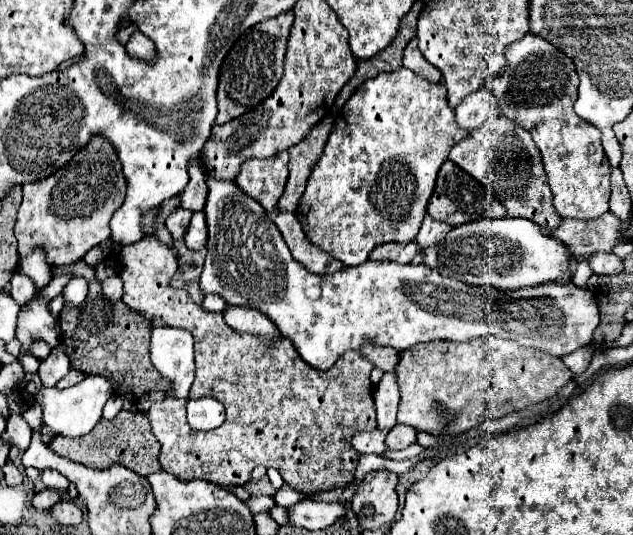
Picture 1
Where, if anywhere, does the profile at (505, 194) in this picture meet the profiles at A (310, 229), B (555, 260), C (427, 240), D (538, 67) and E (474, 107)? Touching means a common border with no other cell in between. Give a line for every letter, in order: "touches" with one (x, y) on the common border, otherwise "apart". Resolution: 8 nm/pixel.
A: touches (454, 144)
B: touches (530, 220)
C: apart
D: touches (541, 161)
E: touches (478, 127)

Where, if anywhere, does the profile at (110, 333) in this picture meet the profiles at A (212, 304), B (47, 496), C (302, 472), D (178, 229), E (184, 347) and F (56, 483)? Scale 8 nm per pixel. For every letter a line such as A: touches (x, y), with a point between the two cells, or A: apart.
A: apart
B: apart
C: touches (136, 311)
D: apart
E: touches (152, 363)
F: apart

